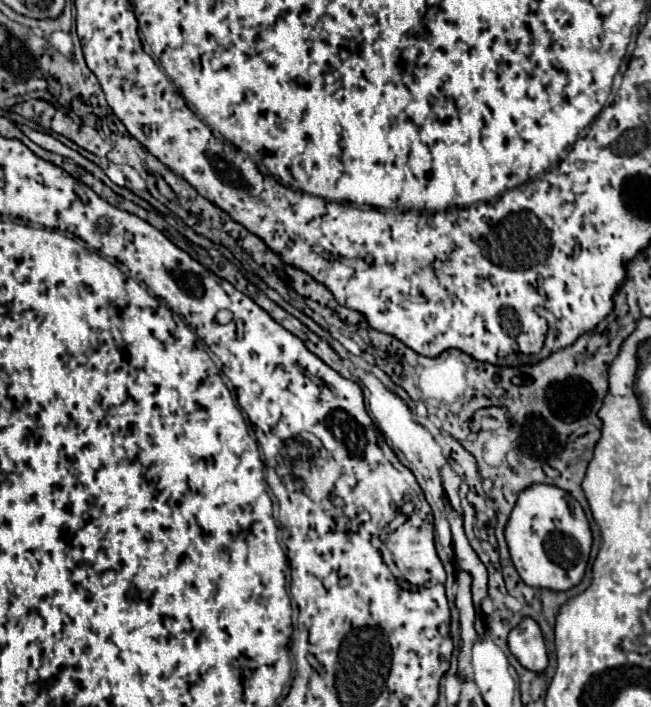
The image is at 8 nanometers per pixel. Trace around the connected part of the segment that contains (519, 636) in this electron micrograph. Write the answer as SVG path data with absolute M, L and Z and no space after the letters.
M522 618L522 622L510 630L508 646L518 662L532 672L542 672L542 668L546 668L548 656L544 648L544 638L534 618Z

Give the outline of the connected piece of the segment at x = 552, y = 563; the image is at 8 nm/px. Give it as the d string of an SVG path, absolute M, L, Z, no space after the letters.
M532 484L524 488L510 512L504 536L512 562L528 586L568 590L584 576L592 548L592 534L578 500L552 484Z

